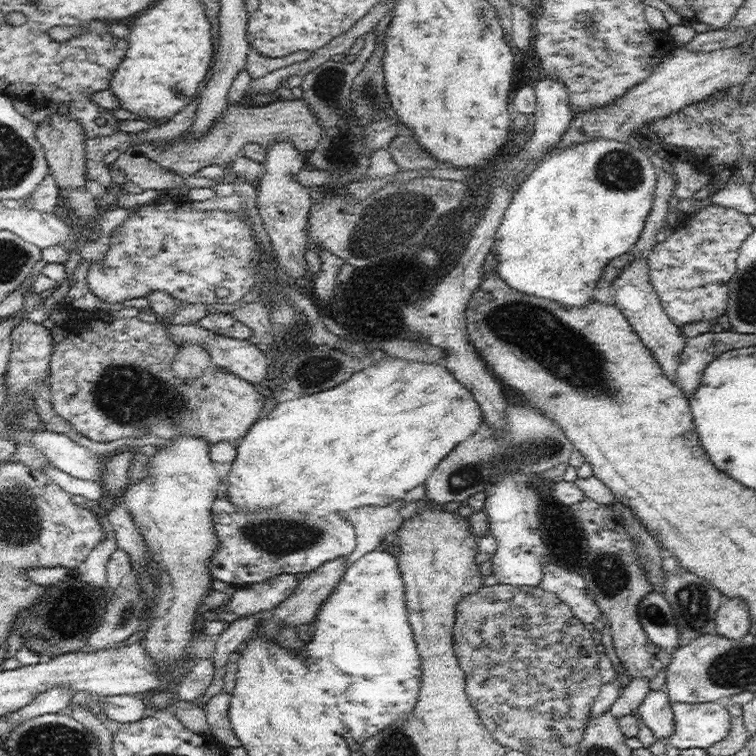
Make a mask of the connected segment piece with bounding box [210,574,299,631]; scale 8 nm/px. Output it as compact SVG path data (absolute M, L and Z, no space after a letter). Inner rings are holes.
M279 574L264 582L238 585L226 609L210 610L217 614L217 620L221 619L226 623L225 631L231 622L241 616L269 612L280 602L284 602L284 599L288 598L288 595L292 594L298 585L299 581L293 574Z

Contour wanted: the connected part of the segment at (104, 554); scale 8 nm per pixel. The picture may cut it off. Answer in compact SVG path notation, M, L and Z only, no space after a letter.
M97 515L97 520L104 528L106 537L92 552L76 567L75 572L84 582L95 587L108 587L107 564L110 555L117 549L113 528L107 519L107 515Z

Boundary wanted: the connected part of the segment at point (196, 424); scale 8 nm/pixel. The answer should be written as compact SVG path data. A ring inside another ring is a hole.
M67 303L60 307L66 309L68 313L67 319L63 322L68 335L64 337L63 341L57 342L54 345L54 351L52 359L49 365L50 372L50 402L53 404L54 410L57 415L70 421L82 435L101 442L114 442L119 438L130 438L130 437L143 437L148 434L162 437L165 439L172 439L178 436L192 436L205 438L210 444L216 444L227 440L242 439L246 437L246 434L250 431L250 428L258 421L258 416L264 409L266 398L256 392L254 385L249 384L246 380L238 377L238 374L234 374L228 369L212 367L208 370L204 370L200 379L194 379L194 381L188 381L188 383L182 383L174 377L172 373L172 362L177 354L178 343L173 339L170 334L168 325L165 321L156 321L154 323L148 323L144 320L139 320L136 317L132 319L122 318L117 313L106 312L106 311L86 311L76 309L76 307L70 307Z

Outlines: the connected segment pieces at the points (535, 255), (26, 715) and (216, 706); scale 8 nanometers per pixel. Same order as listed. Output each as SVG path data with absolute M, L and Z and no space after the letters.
M595 138L595 140L591 140L590 142L573 144L573 146L568 146L568 149L564 149L564 151L558 151L554 155L544 157L544 160L518 187L496 231L493 251L497 260L497 271L500 278L508 286L524 294L532 294L538 298L549 298L566 306L586 306L593 300L596 284L600 280L602 271L606 268L608 262L616 258L616 256L622 256L622 254L626 254L627 252L630 253L636 241L640 238L647 216L651 213L658 170L654 168L652 161L650 161L650 158L644 152L632 148L627 142L618 142L616 140L608 140L607 138Z
M55 686L47 688L37 695L37 697L23 706L20 710L10 713L4 719L11 721L12 727L20 726L23 722L42 716L44 714L56 714L57 712L67 712L74 694L71 686Z
M220 692L205 704L206 718L210 725L209 735L221 746L238 747L240 739L232 728L229 719L231 694Z

